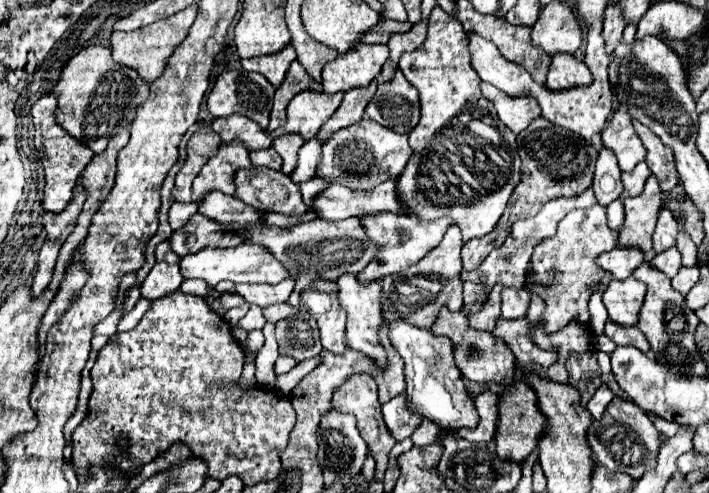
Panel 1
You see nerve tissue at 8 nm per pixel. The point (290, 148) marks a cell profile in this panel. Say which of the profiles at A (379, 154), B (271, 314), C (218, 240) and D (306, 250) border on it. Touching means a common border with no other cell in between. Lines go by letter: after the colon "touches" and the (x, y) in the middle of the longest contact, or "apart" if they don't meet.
A: apart
B: apart
C: apart
D: apart

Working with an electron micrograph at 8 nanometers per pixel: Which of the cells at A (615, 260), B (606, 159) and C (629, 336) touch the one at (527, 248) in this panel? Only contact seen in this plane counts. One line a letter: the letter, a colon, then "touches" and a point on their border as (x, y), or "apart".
A: apart
B: touches (594, 193)
C: apart

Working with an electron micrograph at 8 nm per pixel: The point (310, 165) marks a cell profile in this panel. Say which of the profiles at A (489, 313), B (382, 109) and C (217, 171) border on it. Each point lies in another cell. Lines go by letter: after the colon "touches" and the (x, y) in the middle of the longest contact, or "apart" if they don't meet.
A: apart
B: apart
C: apart

